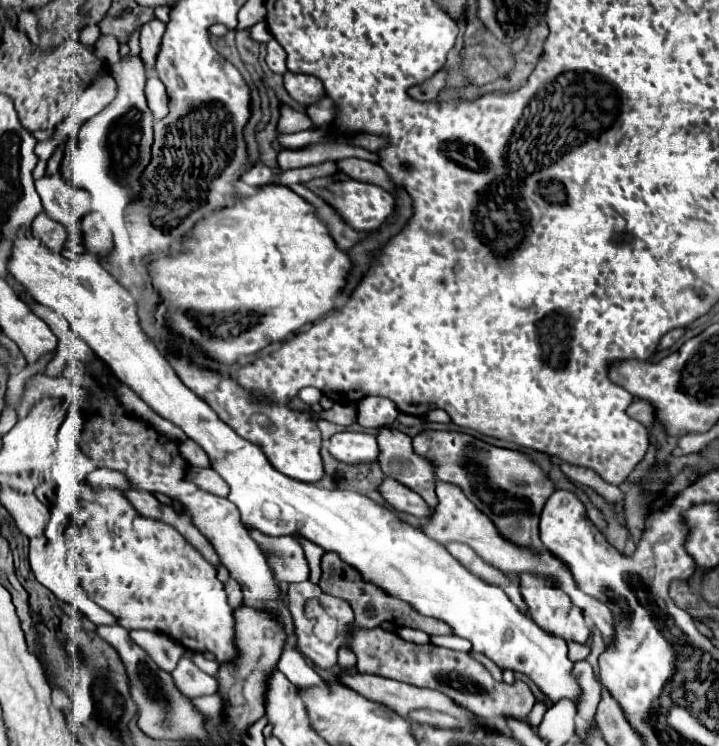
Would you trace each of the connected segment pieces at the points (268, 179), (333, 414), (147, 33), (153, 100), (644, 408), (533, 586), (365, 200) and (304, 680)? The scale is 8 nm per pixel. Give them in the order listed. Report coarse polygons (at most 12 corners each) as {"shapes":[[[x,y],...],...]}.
{"shapes":[[[255,162],[241,182],[251,186],[271,184],[275,176],[267,166]],[[335,404],[317,416],[344,427],[357,424],[357,406]],[[153,18],[141,28],[141,58],[151,72],[165,22]],[[155,74],[147,76],[145,96],[155,120],[167,114],[167,92]],[[634,400],[626,412],[645,426],[655,420],[651,404]],[[521,574],[529,616],[547,632],[587,642],[589,626],[551,580]],[[345,172],[305,184],[355,230],[393,210],[389,190]],[[285,648],[277,668],[297,686],[325,680],[297,650]]]}

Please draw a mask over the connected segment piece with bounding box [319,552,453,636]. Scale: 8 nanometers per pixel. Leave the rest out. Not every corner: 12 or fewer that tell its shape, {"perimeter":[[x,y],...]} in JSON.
{"perimeter":[[337,554],[321,558],[321,588],[353,604],[353,626],[389,620],[429,636],[451,636],[445,622],[365,582]]}

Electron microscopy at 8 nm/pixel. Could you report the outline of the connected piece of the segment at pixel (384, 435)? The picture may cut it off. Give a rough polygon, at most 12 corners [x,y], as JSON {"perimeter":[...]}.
{"perimeter":[[395,428],[377,436],[385,476],[437,504],[435,468]]}

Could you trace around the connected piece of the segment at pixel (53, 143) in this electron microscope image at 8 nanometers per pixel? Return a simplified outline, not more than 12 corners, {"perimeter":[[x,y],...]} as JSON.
{"perimeter":[[57,132],[53,138],[39,142],[35,148],[41,160],[49,160],[57,148]]}

